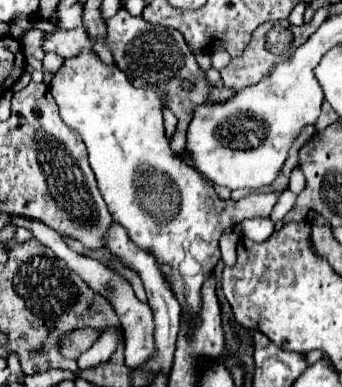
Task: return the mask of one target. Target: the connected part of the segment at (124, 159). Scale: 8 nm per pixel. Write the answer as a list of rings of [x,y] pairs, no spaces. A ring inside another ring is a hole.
[[[84,50],[78,58],[66,60],[64,66],[54,74],[50,82],[50,90],[60,108],[62,120],[82,136],[88,148],[90,166],[96,174],[98,188],[112,218],[128,230],[130,238],[138,246],[144,246],[146,250],[154,252],[154,256],[162,266],[162,272],[172,284],[172,290],[182,310],[194,316],[200,308],[200,286],[220,260],[218,240],[222,236],[222,230],[244,219],[268,218],[274,204],[280,198],[280,192],[270,192],[270,194],[256,192],[256,194],[248,194],[238,202],[220,200],[214,188],[210,186],[210,182],[170,150],[170,144],[164,136],[162,102],[158,94],[150,94],[148,90],[134,88],[116,66],[102,64],[102,60],[90,50]],[[192,262],[196,264],[194,272],[190,272]]]

